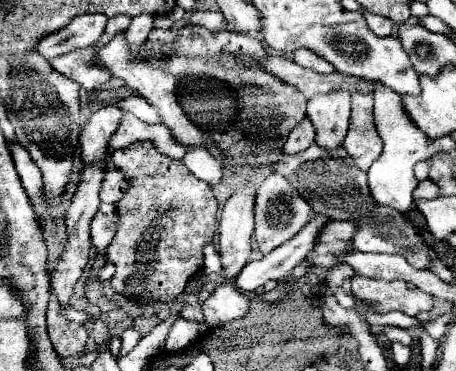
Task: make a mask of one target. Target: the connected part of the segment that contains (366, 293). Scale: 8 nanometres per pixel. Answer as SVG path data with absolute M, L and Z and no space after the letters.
M355 275L351 279L351 293L353 297L377 305L379 313L401 311L405 315L415 317L421 311L431 311L433 297L419 289L409 289L407 283L395 279L393 281L379 281L367 279L363 275Z

